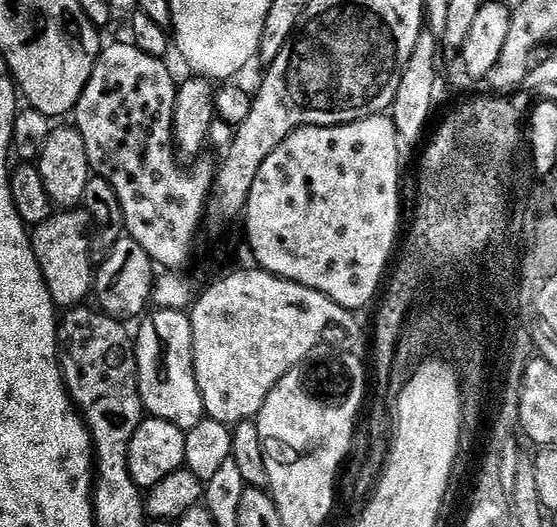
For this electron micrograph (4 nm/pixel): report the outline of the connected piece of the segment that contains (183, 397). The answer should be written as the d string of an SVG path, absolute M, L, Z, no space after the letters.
M152 309L139 320L138 326L134 331L136 368L145 412L151 418L170 421L170 425L178 425L187 433L206 417L194 373L192 316L184 311Z

